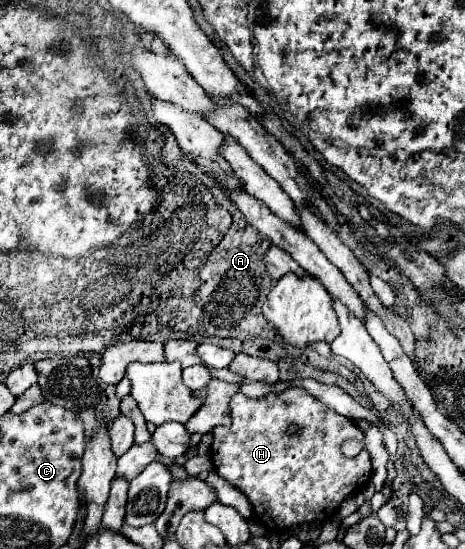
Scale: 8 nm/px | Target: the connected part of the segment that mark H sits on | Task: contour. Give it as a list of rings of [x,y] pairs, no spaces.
[[[294,387],[280,395],[268,395],[264,399],[250,399],[242,393],[230,401],[232,423],[228,427],[214,427],[212,463],[216,473],[238,487],[250,501],[254,515],[270,529],[288,529],[302,523],[318,523],[330,519],[338,505],[360,487],[364,487],[372,475],[372,463],[368,451],[360,451],[348,459],[342,455],[340,445],[348,439],[364,439],[364,433],[352,419],[332,411],[306,389]]]

